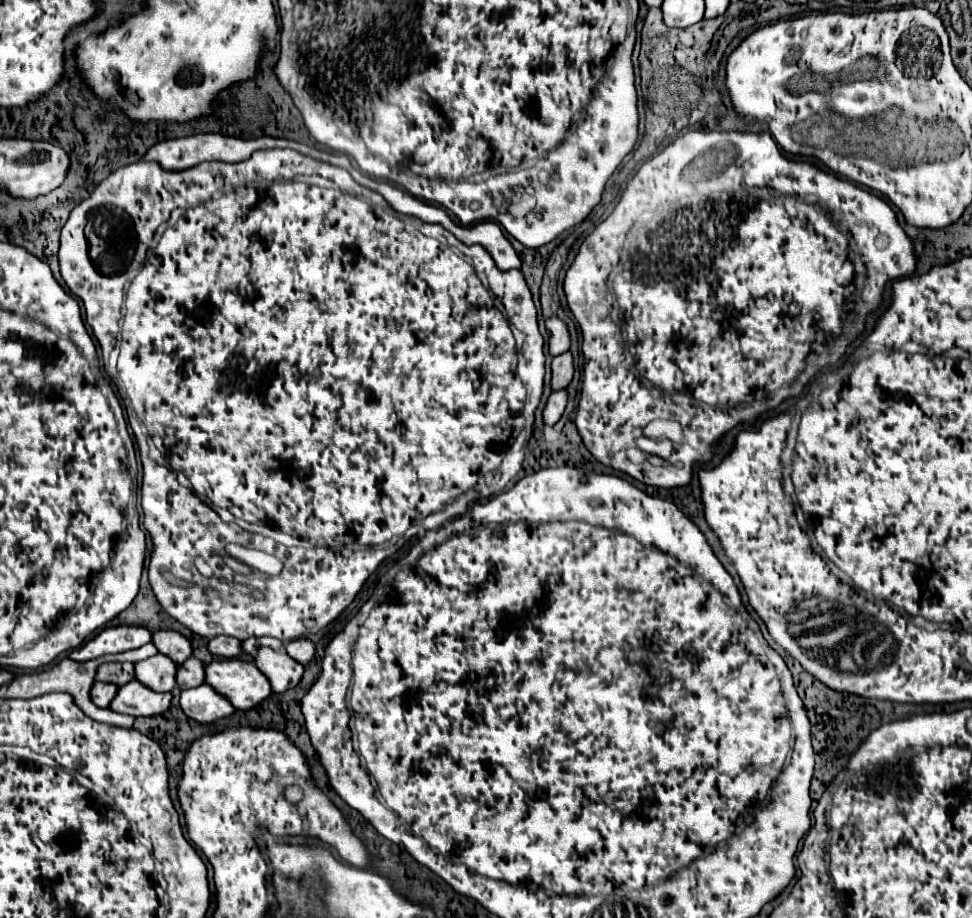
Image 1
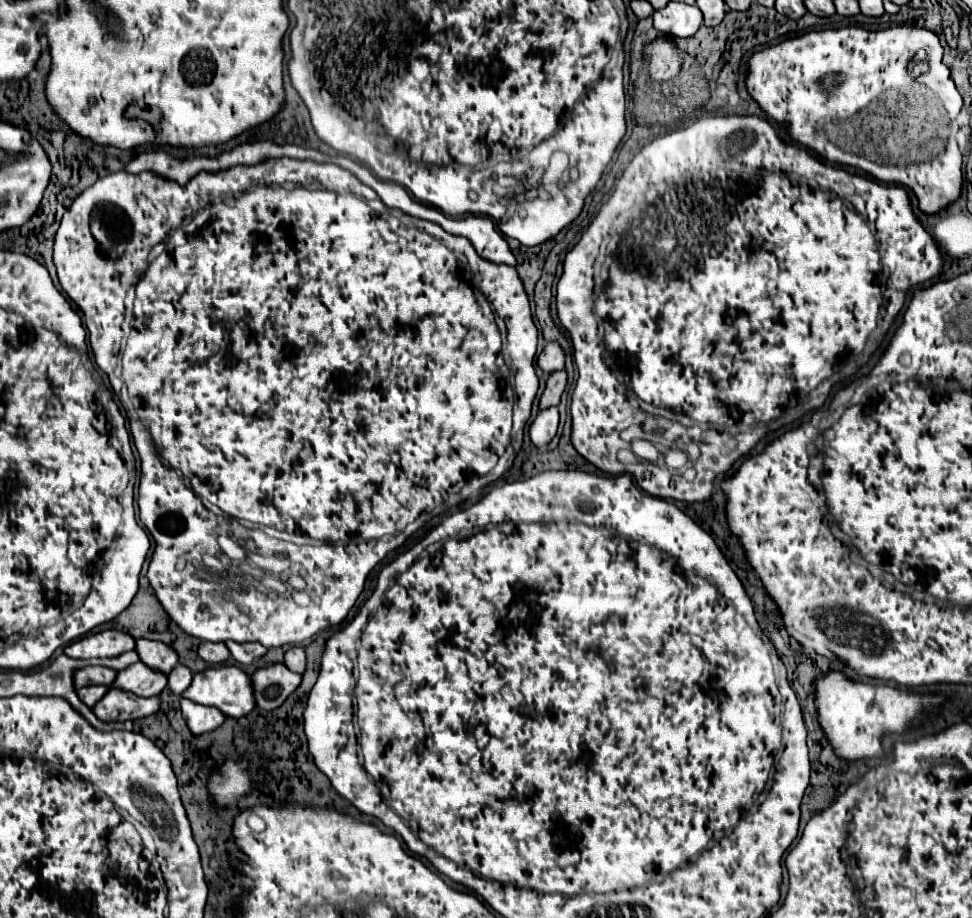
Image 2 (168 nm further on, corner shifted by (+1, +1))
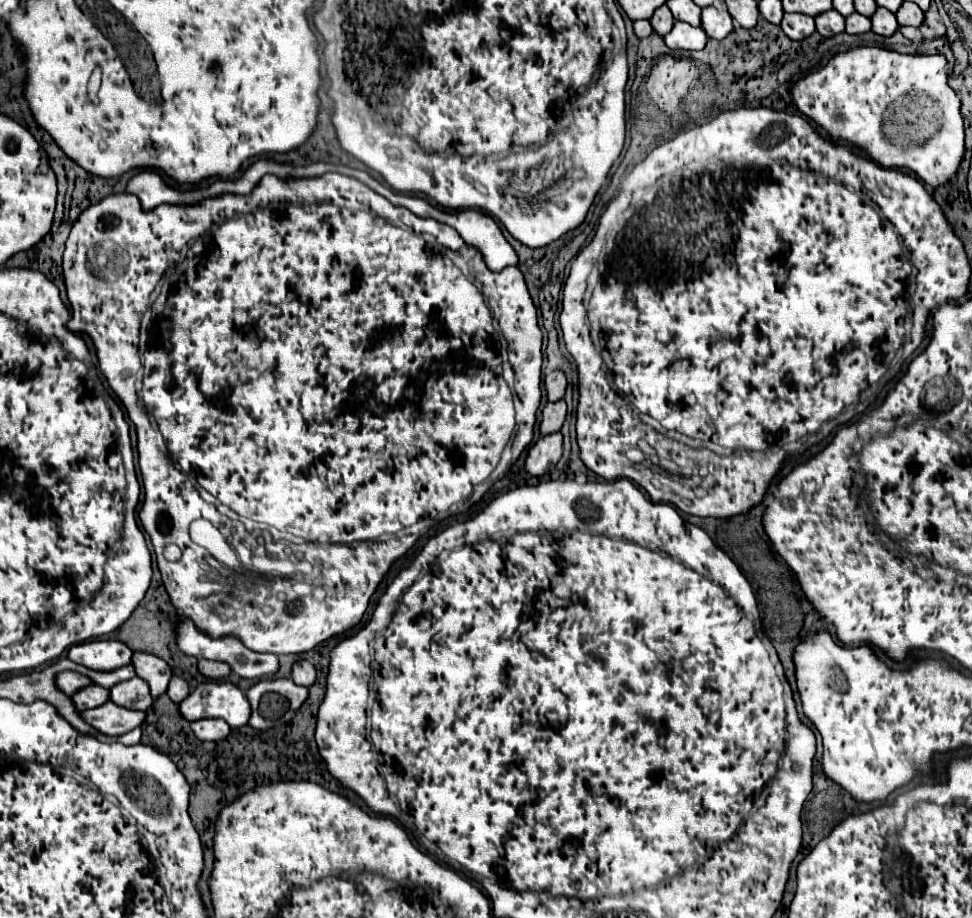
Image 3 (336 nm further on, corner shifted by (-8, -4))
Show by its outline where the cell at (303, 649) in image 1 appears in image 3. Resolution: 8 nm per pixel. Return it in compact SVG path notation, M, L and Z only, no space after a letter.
M298 660L292 666L292 680L300 686L312 686L316 680L316 668L308 660Z

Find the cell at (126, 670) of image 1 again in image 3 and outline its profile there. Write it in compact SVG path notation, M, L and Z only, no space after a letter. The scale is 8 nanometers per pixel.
M60 672L56 676L56 684L58 688L68 694L68 696L74 696L76 690L82 690L86 686L92 686L94 682L90 682L90 678L86 678L84 674L78 674L78 672Z

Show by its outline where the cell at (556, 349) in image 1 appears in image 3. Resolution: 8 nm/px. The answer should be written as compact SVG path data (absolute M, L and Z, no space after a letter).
M552 370L552 372L548 372L546 378L544 378L544 384L546 384L546 392L548 392L548 402L560 400L564 396L566 384L568 384L564 370Z

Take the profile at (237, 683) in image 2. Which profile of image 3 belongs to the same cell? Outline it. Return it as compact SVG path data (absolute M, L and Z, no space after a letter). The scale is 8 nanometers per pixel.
M216 680L202 682L190 692L188 698L180 702L180 714L190 722L200 718L222 718L232 728L240 728L240 726L246 726L250 720L250 702L244 696L246 694L232 682L216 682Z

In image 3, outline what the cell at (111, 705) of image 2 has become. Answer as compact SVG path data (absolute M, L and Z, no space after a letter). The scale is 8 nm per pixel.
M106 702L98 708L84 710L82 716L96 730L110 734L110 736L122 736L146 720L146 712L126 710L124 706L114 706L114 702Z

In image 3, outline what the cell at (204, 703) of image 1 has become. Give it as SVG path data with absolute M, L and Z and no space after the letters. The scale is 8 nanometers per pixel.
M204 718L204 720L198 720L198 722L192 722L190 724L196 738L198 740L212 740L212 742L218 742L222 738L228 736L230 732L230 726L226 726L226 722L222 722L220 718Z

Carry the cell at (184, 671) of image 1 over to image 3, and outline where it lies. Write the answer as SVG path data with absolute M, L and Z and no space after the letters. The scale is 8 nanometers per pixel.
M174 676L174 678L170 680L170 686L168 686L168 696L170 696L176 704L180 704L188 694L190 694L190 686L188 686L188 682L186 682L184 678Z

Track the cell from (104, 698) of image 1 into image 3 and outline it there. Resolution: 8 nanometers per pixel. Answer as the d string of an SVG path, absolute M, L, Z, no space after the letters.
M92 684L92 686L86 686L86 688L78 690L72 696L72 700L74 700L74 706L82 712L82 710L90 710L90 708L102 706L106 700L110 700L110 694L108 694L106 688Z

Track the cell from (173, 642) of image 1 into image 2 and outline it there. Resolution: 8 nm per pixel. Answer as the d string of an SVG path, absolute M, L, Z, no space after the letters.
M137 641L135 651L139 655L139 661L145 663L147 667L161 671L161 673L171 673L171 669L177 665L177 653L169 649L169 645L161 645L159 641Z

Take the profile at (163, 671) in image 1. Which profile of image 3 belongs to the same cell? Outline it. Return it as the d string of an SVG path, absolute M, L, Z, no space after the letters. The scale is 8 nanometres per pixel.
M138 676L112 686L110 688L110 700L118 706L132 708L132 710L148 710L154 702L150 688Z

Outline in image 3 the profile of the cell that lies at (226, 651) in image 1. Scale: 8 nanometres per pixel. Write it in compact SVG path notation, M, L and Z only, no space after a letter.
M198 660L198 668L204 676L208 678L214 678L214 680L220 680L220 678L228 678L230 676L230 666L226 666L226 662L214 662L214 660Z

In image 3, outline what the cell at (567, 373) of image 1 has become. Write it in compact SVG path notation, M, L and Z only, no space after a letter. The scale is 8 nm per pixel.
M558 400L558 402L548 402L542 410L542 422L540 422L540 432L542 434L550 434L562 428L566 418L566 402Z

